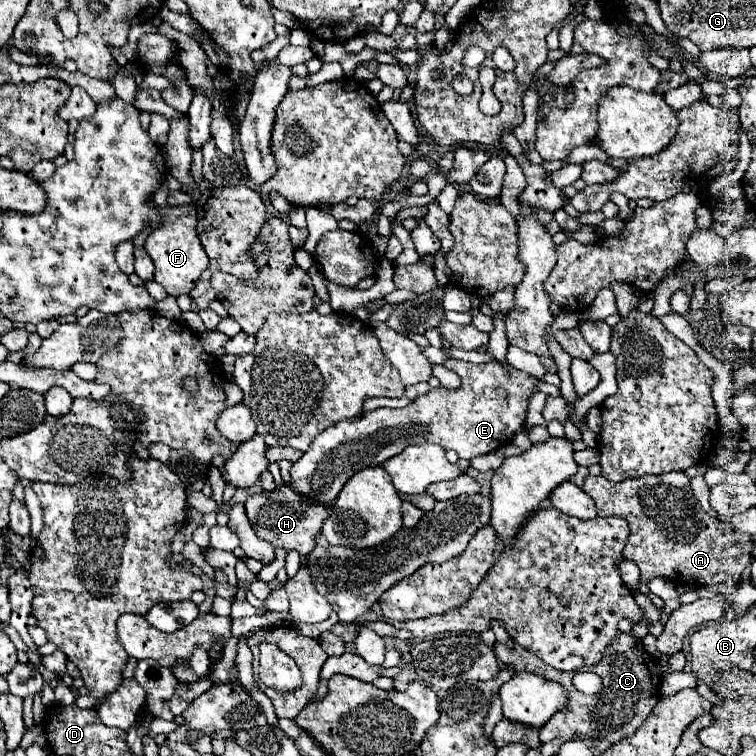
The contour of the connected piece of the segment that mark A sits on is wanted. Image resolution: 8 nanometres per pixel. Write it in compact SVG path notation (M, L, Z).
M669 472L659 476L643 476L643 478L629 478L623 482L609 482L603 476L587 476L583 490L595 500L597 514L599 516L623 516L629 522L631 536L625 546L625 558L635 562L641 570L641 582L649 584L653 578L663 576L673 580L675 584L689 584L689 586L709 586L709 584L735 584L741 580L743 570L747 564L751 564L751 548L753 542L749 536L745 536L745 542L737 542L735 526L729 522L721 522L717 518L711 518L703 508L699 506L699 500L695 500L695 494L691 492L689 478L685 472Z

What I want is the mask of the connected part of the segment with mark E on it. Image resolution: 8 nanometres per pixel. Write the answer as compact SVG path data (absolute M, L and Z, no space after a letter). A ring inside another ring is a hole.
M447 360L445 368L453 370L455 374L461 376L461 388L459 390L447 390L447 388L437 388L431 390L419 398L413 400L413 404L405 408L377 408L373 412L363 412L355 420L343 420L325 432L321 432L313 442L311 448L291 464L289 476L291 480L287 482L299 496L309 498L313 502L319 502L323 506L331 506L337 494L341 492L343 484L359 470L383 464L385 460L393 458L395 454L403 452L411 444L419 442L435 442L443 446L445 450L455 450L459 458L475 458L483 456L489 452L495 452L497 448L509 444L513 434L523 426L525 416L527 416L527 406L529 406L529 396L533 394L533 388L537 380L529 376L527 372L517 372L513 366L505 364L501 366L499 362L489 362L489 364L471 364L463 360Z

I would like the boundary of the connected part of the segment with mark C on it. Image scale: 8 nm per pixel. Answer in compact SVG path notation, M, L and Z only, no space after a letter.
M631 632L629 634L617 634L615 640L607 646L607 652L603 654L601 664L595 664L595 674L601 676L603 680L603 688L597 694L583 694L579 692L571 678L575 672L559 672L551 666L545 666L535 654L521 650L521 646L515 640L507 640L503 644L495 644L495 656L507 664L513 666L515 672L535 672L541 674L543 678L549 678L553 682L559 682L567 694L569 694L569 702L567 708L559 710L559 714L551 716L551 720L547 720L547 724L543 724L541 732L539 732L539 740L541 744L551 742L553 738L563 738L563 740L575 740L577 738L601 738L601 740L609 740L611 744L621 742L625 736L631 736L643 722L645 718L651 714L651 708L657 704L659 700L659 684L661 678L667 672L679 672L685 666L685 654L677 652L669 658L667 666L659 666L655 658L651 658L641 640L635 638Z

